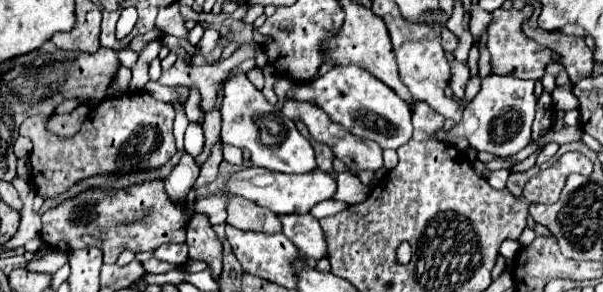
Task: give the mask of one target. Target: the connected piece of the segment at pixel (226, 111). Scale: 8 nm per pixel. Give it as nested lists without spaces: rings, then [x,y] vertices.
[[[244,73],[232,77],[226,83],[226,95],[220,113],[222,113],[220,141],[240,149],[248,149],[252,155],[252,165],[280,173],[306,173],[310,169],[316,169],[314,151],[308,139],[304,139],[298,133],[294,121],[284,117],[278,105],[272,105],[262,95],[262,91],[258,91],[246,79]]]

